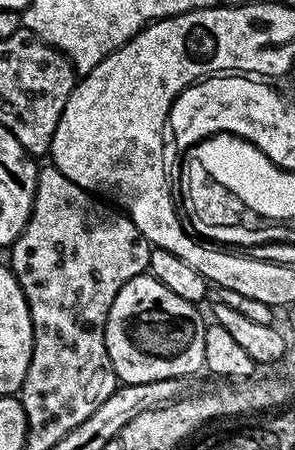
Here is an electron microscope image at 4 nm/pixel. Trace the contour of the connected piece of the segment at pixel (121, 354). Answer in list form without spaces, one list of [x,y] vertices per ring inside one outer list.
[[[146,273],[136,275],[115,297],[111,309],[107,313],[105,340],[107,353],[111,357],[111,365],[115,369],[118,380],[122,384],[146,383],[147,381],[163,381],[164,379],[181,379],[185,375],[193,375],[205,367],[205,329],[207,319],[200,315],[198,304],[183,301],[183,297],[175,297],[167,285]]]

